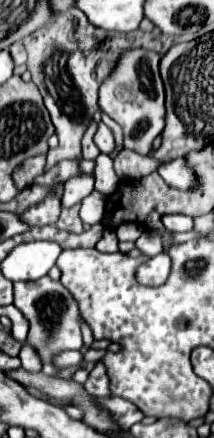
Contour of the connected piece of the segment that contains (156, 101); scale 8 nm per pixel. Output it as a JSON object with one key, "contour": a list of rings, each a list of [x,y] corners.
{"contour":[[[127,49],[121,53],[109,77],[101,83],[99,91],[99,105],[123,127],[125,149],[137,151],[141,155],[151,153],[151,143],[165,125],[165,91],[159,75],[159,59],[161,55],[149,49]]]}

